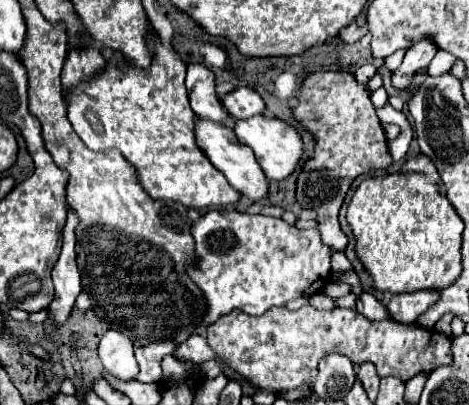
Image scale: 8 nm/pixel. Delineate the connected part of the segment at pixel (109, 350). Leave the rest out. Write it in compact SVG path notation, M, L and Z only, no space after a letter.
M108 330L98 346L98 356L108 372L120 380L134 380L138 374L138 362L134 358L132 340L116 330Z

